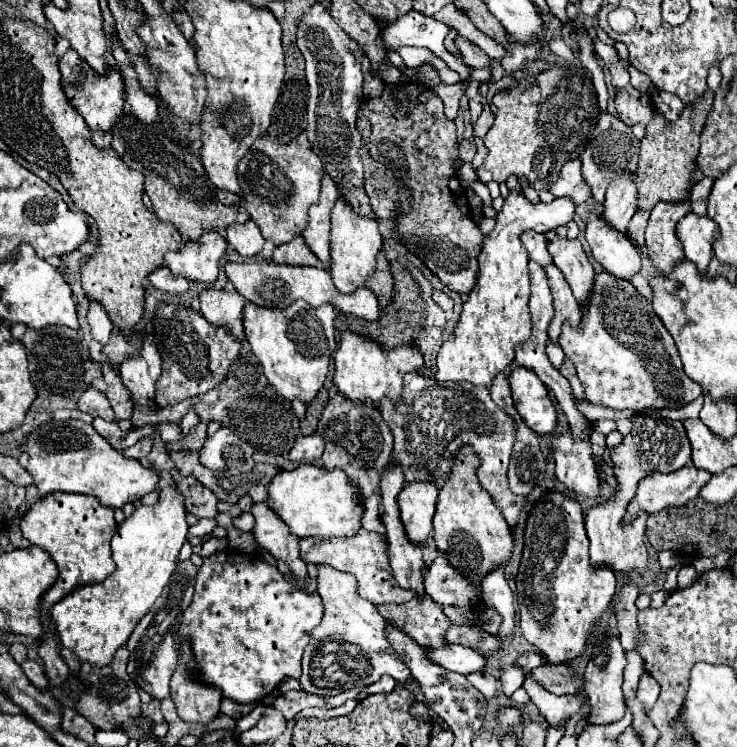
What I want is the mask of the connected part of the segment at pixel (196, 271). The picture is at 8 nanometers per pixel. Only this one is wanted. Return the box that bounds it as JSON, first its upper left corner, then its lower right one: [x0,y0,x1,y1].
[167,231,227,283]

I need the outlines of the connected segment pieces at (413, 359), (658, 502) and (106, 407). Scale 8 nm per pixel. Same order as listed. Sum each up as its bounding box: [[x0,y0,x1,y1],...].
[[333,333,423,407],[625,463,711,523],[79,387,115,421]]

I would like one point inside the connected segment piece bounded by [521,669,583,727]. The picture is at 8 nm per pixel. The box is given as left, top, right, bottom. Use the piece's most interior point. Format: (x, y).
(555, 708)

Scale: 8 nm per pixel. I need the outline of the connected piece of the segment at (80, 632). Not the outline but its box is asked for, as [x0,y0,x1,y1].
[51,487,187,667]

